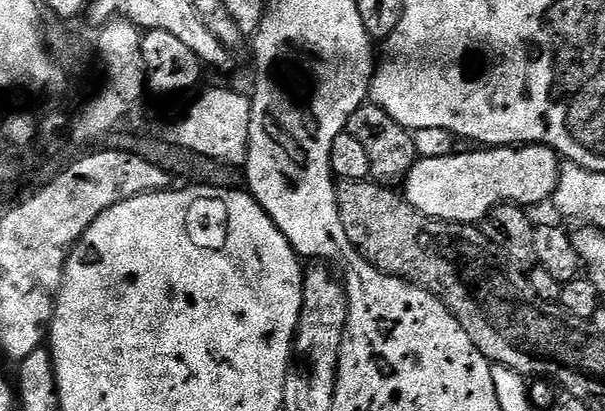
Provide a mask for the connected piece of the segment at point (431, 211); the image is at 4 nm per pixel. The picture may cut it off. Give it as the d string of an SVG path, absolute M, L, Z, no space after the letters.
M525 145L522 147L483 147L478 150L480 153L451 153L448 157L424 157L420 156L415 162L415 166L409 171L405 182L405 199L417 211L421 211L426 217L435 217L438 221L455 221L459 225L475 225L482 222L487 214L499 205L512 204L520 207L532 207L539 205L542 201L550 202L555 196L555 189L558 187L559 169L561 158L553 149L546 145Z

